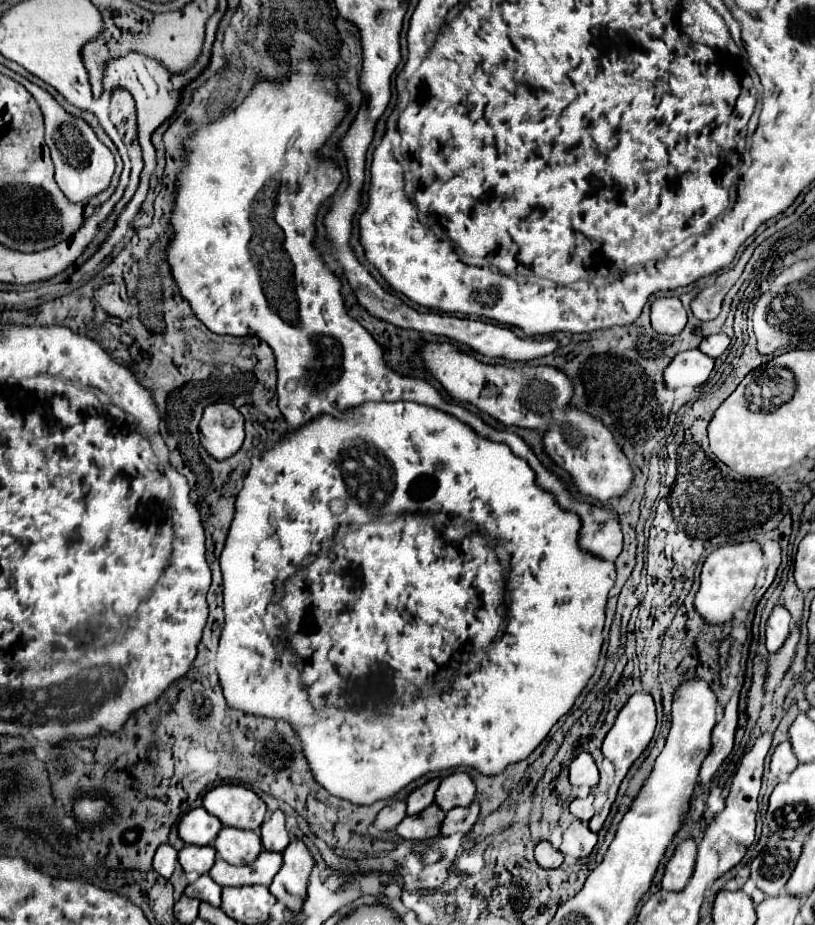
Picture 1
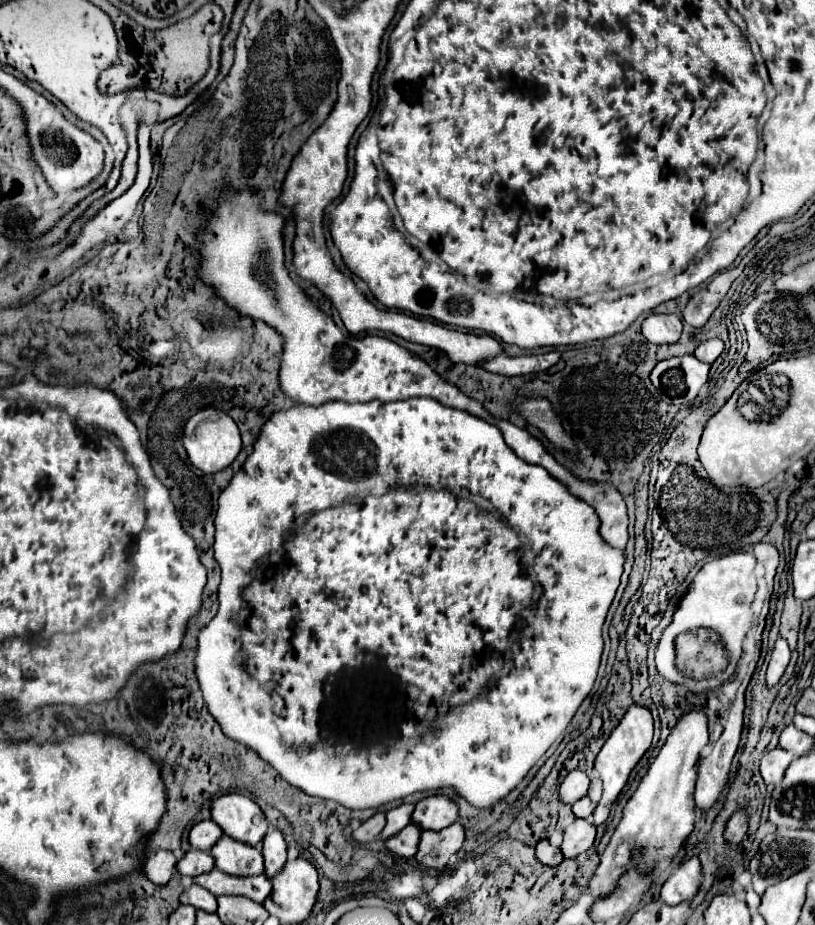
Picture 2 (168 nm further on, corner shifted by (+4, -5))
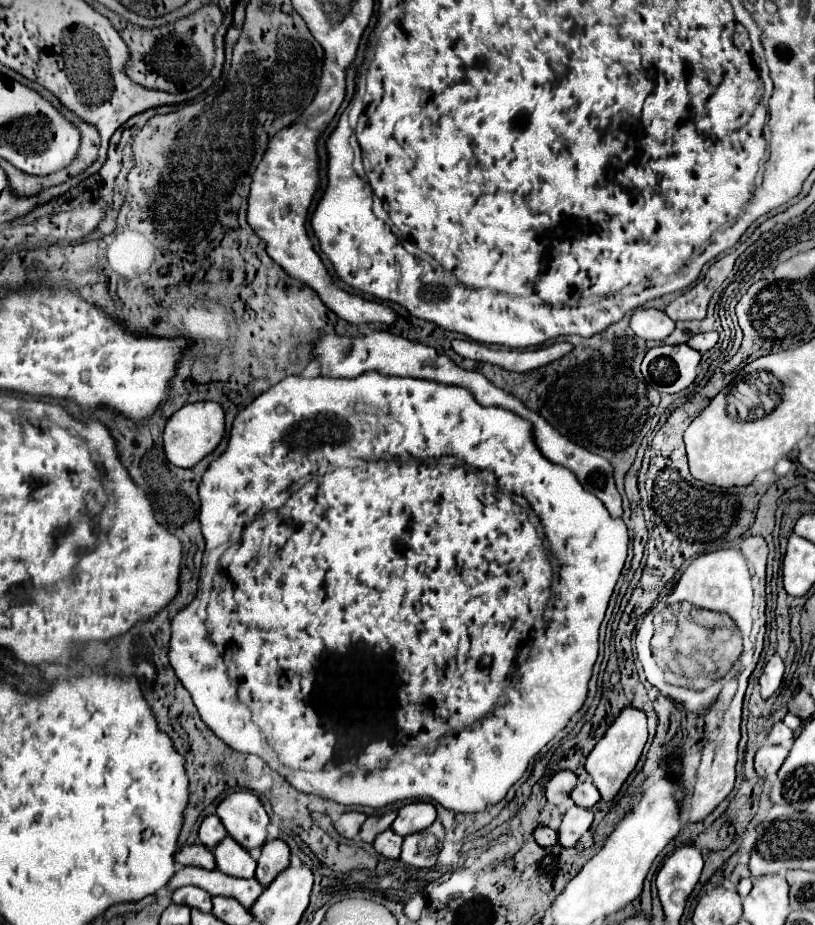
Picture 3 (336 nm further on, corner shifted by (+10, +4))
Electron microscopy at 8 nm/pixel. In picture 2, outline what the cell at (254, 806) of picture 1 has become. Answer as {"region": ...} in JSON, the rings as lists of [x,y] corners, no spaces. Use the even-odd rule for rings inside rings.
{"region":[[[237,793],[219,797],[211,807],[211,815],[223,833],[253,847],[263,841],[269,827],[259,805]]]}

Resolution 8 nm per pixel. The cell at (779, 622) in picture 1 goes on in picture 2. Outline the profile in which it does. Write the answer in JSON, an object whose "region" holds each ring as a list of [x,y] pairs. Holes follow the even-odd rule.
{"region":[[[777,639],[773,655],[771,655],[771,661],[769,661],[769,667],[767,667],[767,687],[769,689],[779,683],[781,675],[785,673],[787,665],[789,665],[789,659],[791,659],[791,651],[789,651],[787,641],[785,639]]]}

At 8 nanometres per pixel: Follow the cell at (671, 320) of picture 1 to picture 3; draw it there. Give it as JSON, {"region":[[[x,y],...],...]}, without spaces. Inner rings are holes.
{"region":[[[639,308],[631,316],[631,328],[643,340],[665,340],[673,332],[675,322],[663,310]]]}

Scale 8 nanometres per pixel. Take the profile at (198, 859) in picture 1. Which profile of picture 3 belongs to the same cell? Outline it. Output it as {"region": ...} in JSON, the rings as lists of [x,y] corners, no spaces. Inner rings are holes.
{"region":[[[193,844],[193,846],[183,846],[175,852],[175,862],[177,864],[191,864],[191,866],[201,866],[207,870],[215,868],[215,858],[213,858],[213,850],[205,848],[203,844]]]}

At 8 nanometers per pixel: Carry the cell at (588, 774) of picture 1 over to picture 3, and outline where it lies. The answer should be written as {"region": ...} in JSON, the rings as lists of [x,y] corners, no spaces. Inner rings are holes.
{"region":[[[559,770],[559,772],[549,780],[549,784],[547,784],[547,788],[545,788],[547,800],[549,800],[551,804],[555,804],[555,806],[563,804],[563,802],[569,798],[571,790],[575,788],[575,784],[577,784],[577,774],[575,774],[575,772],[571,772],[571,770]]]}

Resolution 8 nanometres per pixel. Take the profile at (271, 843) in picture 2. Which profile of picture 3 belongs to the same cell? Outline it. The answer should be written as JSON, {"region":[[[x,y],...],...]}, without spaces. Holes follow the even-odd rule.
{"region":[[[267,840],[261,848],[261,856],[257,860],[257,874],[255,878],[259,884],[271,884],[279,872],[289,866],[289,846],[283,840]]]}

